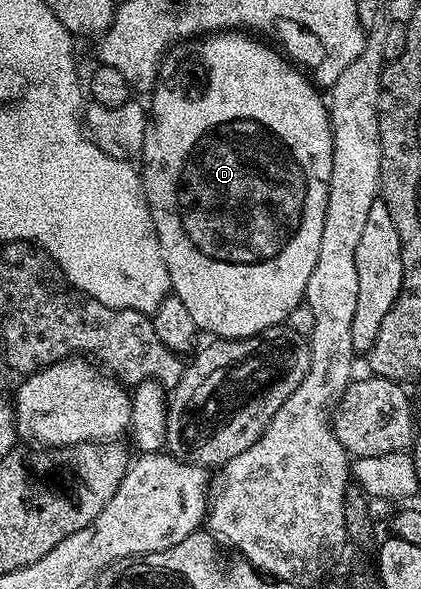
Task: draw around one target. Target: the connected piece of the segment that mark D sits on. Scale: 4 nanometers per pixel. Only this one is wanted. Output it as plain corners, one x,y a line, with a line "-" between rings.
245,31
210,33
178,43
161,63
161,72
151,93
151,128
146,132
145,146
141,149
145,167
140,170
140,174
163,259
167,263
172,292
183,299
198,330
205,332
206,329
213,333
209,335
214,338
254,337
265,329
288,322
291,311
304,302
307,279
311,279
311,271
315,271
315,259
319,259
319,239
323,239
323,219
327,215
333,154
329,111
322,94
320,97
317,93
320,93
318,86
300,68
295,67
288,57
278,52
272,44

